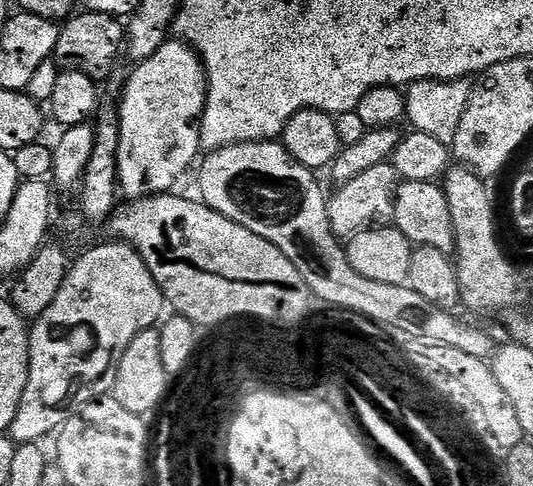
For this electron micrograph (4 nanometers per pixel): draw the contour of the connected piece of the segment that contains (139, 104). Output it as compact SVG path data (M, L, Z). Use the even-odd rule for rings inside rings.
M168 40L149 60L138 63L132 70L135 71L127 74L127 85L119 100L119 190L127 200L152 198L154 194L165 194L178 187L175 185L182 180L183 173L191 165L194 167L200 157L199 123L207 103L207 69L199 53L182 40Z

